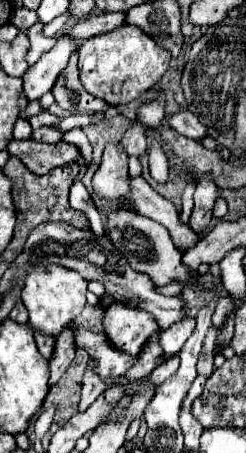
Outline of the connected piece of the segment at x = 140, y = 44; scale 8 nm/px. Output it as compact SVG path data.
M122 25L110 33L86 39L80 49L80 81L84 89L110 105L124 105L152 89L168 69L170 51L158 47L152 37L134 25Z

